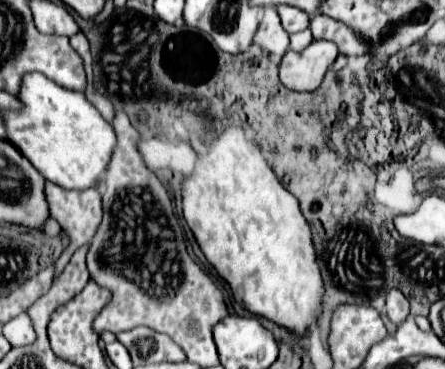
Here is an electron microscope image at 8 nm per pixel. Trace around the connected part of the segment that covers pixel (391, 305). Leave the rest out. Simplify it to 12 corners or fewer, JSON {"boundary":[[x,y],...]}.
{"boundary":[[399,289],[387,293],[385,311],[391,323],[409,317],[409,303]]}

